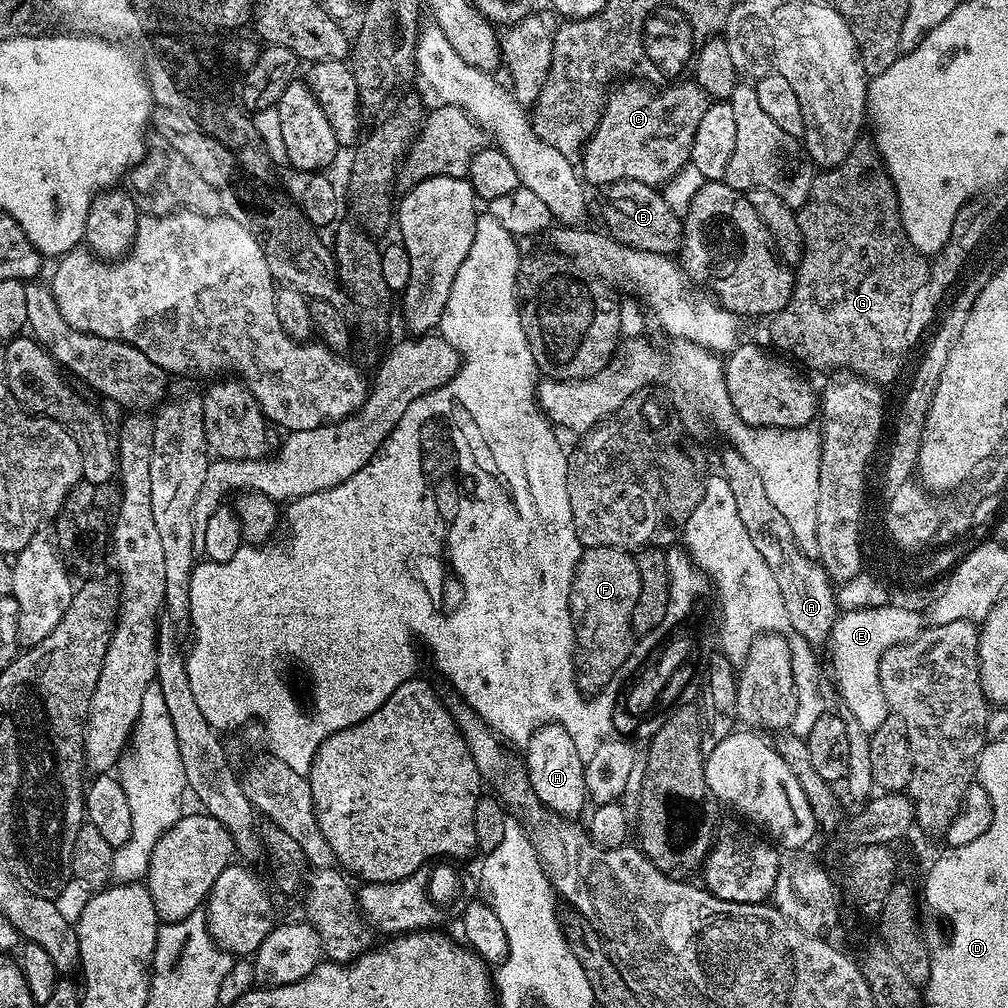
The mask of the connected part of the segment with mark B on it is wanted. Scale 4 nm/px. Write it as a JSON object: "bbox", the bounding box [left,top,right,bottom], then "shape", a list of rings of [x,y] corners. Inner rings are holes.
{"bbox":[606,180,684,256],"shape":[[[619,180],[607,185],[606,192],[609,200],[606,232],[613,240],[663,256],[672,256],[681,251],[684,242],[683,225],[664,200],[663,191],[637,180]]]}

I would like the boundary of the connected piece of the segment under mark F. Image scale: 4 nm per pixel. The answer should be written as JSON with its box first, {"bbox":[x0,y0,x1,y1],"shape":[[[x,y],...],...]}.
{"bbox":[570,546,640,676],"shape":[[[614,546],[584,548],[572,579],[570,614],[574,634],[580,632],[580,640],[588,644],[588,660],[580,660],[576,668],[584,668],[588,676],[596,676],[600,668],[619,664],[623,669],[632,653],[634,633],[632,615],[634,602],[638,602],[640,589],[640,565],[631,551]]]}

